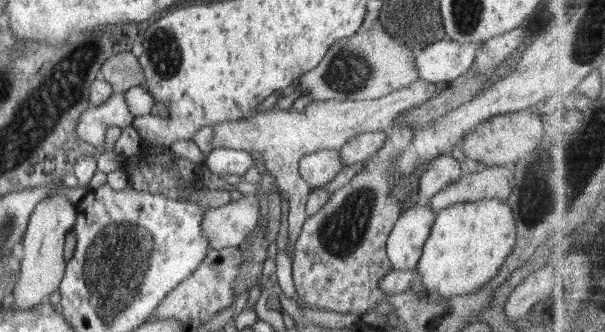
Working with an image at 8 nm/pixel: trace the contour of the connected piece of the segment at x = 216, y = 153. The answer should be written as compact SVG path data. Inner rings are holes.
M211 148L210 154L204 164L212 173L223 176L224 174L240 174L244 176L246 171L255 166L256 160L247 151L225 148Z

